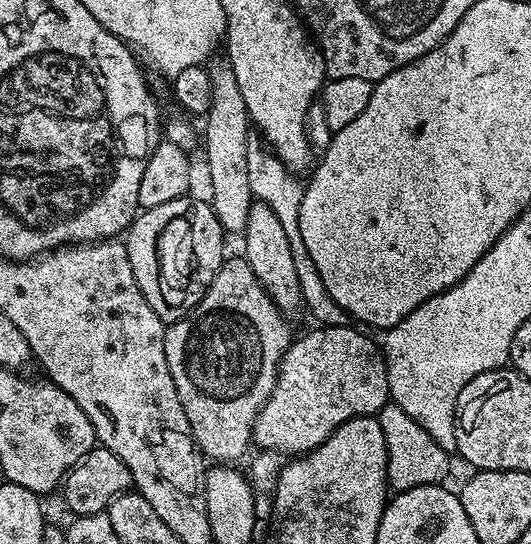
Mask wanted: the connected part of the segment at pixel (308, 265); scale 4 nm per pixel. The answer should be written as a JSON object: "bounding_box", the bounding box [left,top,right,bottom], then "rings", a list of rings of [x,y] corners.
{"bounding_box":[247,142,349,328],"rings":[[[251,142],[247,145],[249,186],[251,187],[252,197],[258,203],[269,206],[269,210],[273,210],[273,214],[277,214],[281,226],[285,229],[285,234],[289,238],[289,250],[293,250],[293,262],[297,266],[299,285],[303,295],[302,307],[305,312],[307,308],[308,314],[315,319],[314,323],[316,325],[342,328],[349,320],[347,312],[341,310],[341,306],[337,306],[337,302],[333,302],[329,290],[325,290],[325,282],[321,282],[321,274],[317,274],[317,266],[313,266],[313,258],[309,258],[309,250],[305,250],[305,242],[301,242],[299,219],[301,218],[301,198],[305,187],[304,181],[297,178],[296,173],[290,172],[274,152],[264,147],[262,143],[259,144]]]}

